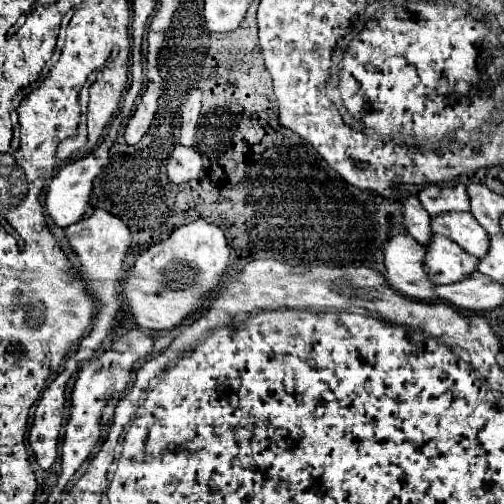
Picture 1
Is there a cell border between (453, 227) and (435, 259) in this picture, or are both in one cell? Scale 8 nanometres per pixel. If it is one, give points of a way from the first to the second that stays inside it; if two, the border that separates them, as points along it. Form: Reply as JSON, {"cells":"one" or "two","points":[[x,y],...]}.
{"cells":"two","points":[[433,234],[452,239],[453,242],[457,243],[457,246],[461,247],[461,250],[477,257],[478,261]]}

